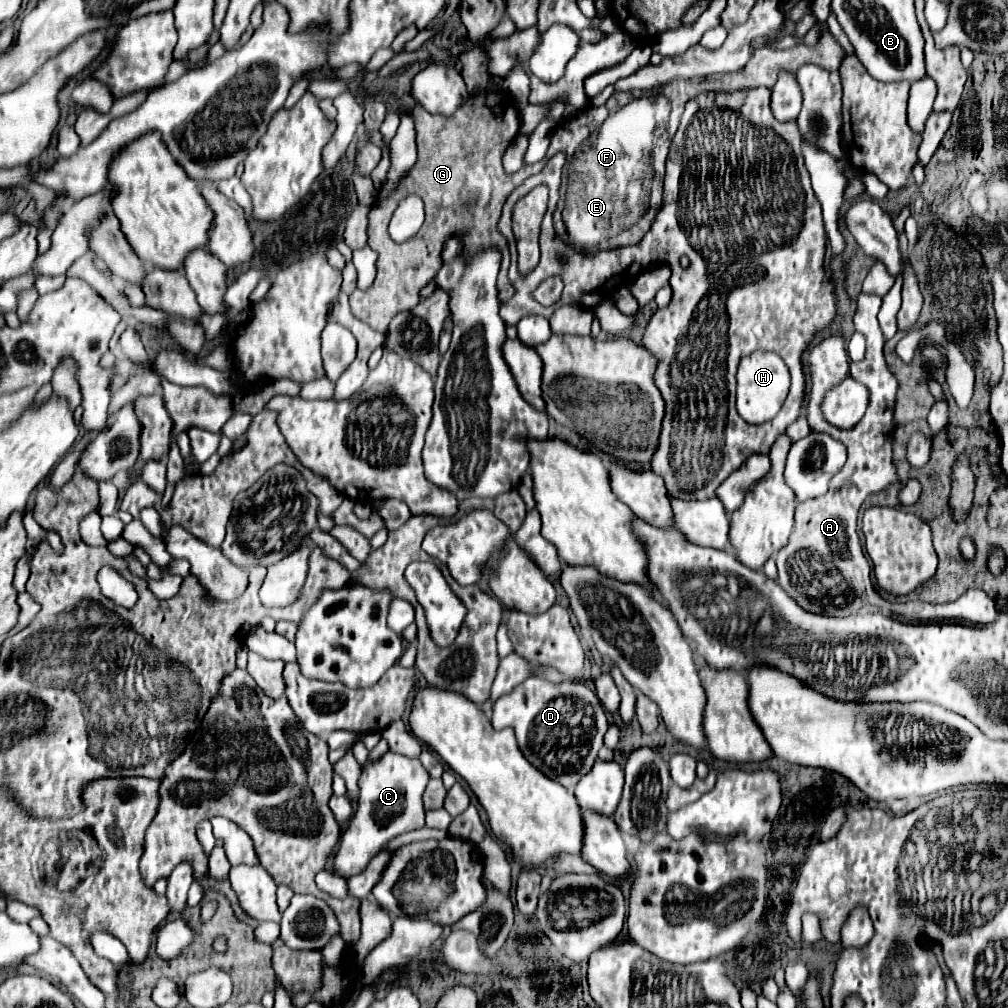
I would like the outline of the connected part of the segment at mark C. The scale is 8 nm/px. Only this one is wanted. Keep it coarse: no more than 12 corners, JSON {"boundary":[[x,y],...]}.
{"boundary":[[386,751],[362,765],[334,871],[362,873],[392,837],[424,827],[430,775]]}

